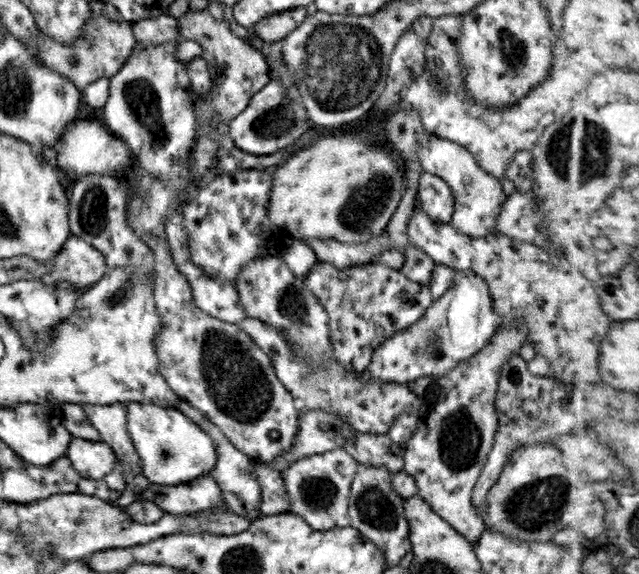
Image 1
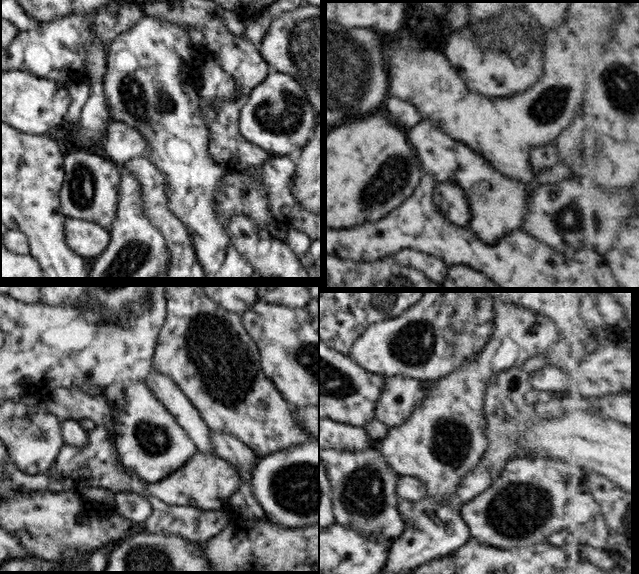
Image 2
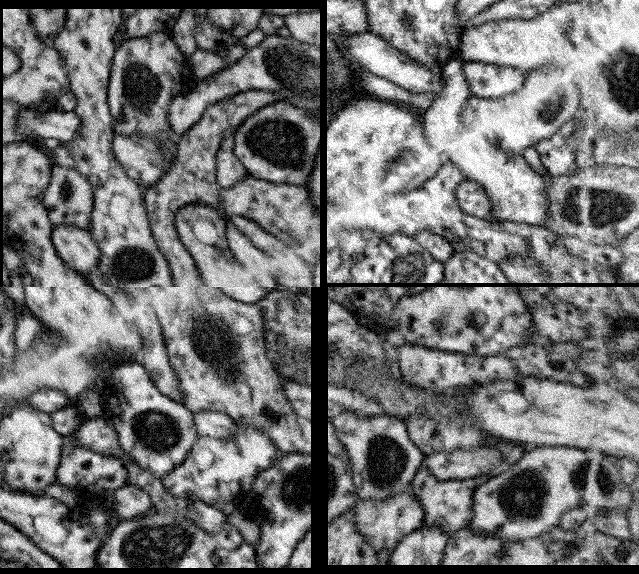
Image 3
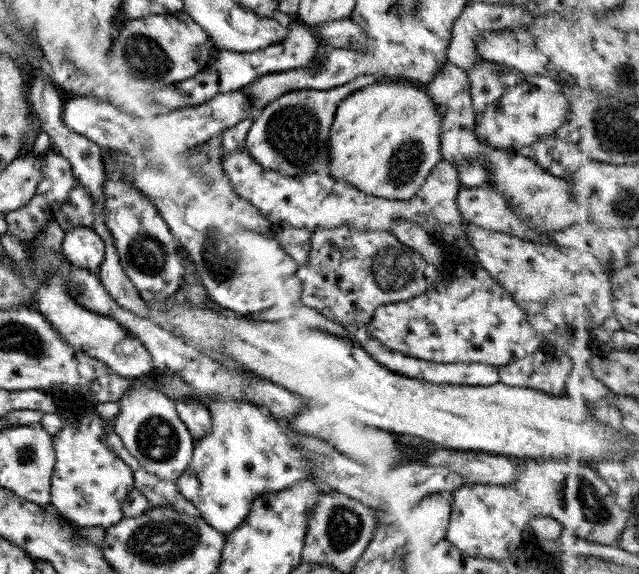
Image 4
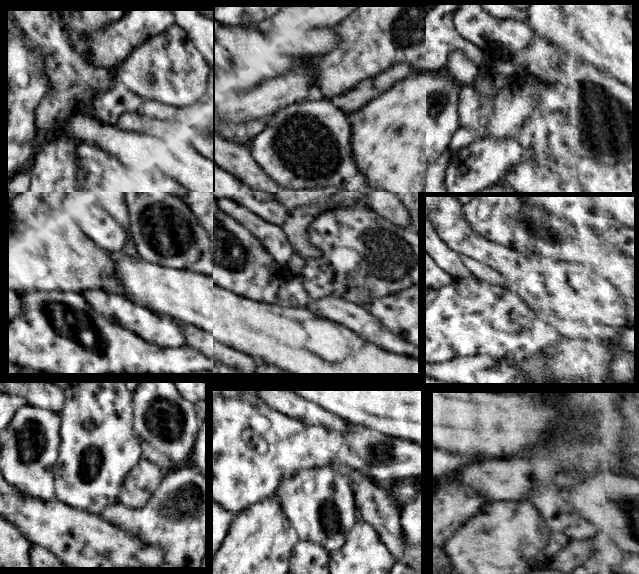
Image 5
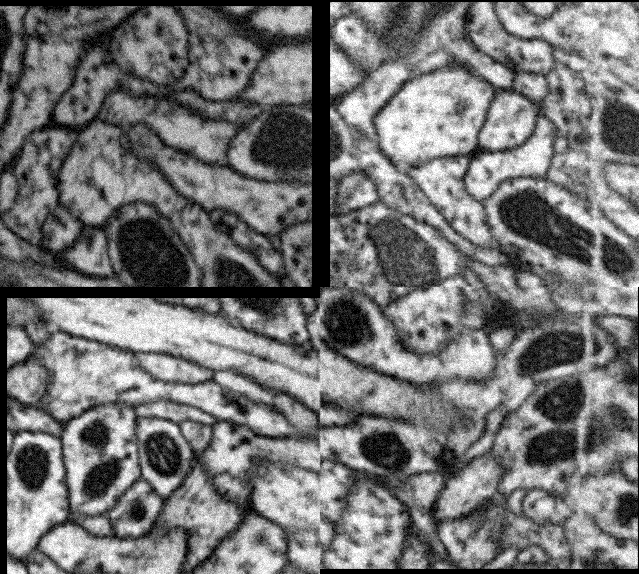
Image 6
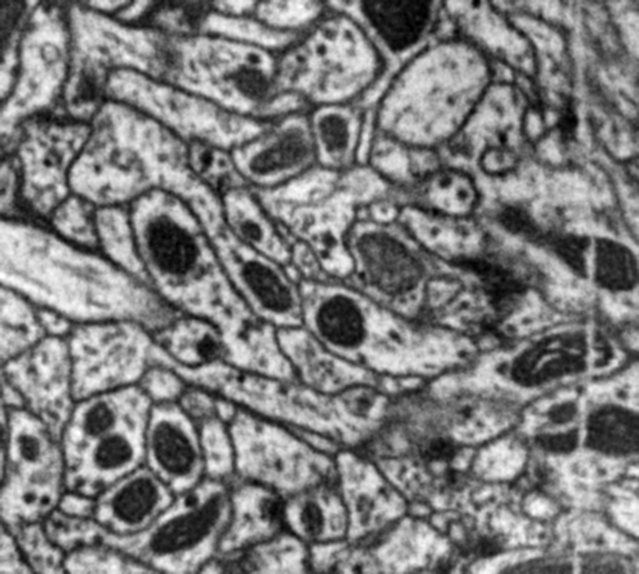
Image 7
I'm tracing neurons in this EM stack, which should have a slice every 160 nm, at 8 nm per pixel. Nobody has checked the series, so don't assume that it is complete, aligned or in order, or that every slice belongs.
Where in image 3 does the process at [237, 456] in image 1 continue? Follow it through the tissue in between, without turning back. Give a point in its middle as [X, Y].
[154, 358]

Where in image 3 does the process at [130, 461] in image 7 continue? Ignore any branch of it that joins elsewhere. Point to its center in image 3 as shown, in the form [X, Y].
[92, 477]

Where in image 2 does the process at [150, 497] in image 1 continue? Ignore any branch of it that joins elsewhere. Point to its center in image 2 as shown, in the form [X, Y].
[205, 481]

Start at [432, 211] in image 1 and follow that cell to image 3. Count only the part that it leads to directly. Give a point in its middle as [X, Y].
[470, 198]

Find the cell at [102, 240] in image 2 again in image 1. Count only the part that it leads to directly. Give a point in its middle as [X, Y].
[77, 263]

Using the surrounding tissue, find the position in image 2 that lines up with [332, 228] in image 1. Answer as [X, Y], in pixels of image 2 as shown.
[335, 229]

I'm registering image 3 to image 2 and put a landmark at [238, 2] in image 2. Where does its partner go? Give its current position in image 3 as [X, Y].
[219, 25]

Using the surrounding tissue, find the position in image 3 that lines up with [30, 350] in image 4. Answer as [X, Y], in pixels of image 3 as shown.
[17, 335]

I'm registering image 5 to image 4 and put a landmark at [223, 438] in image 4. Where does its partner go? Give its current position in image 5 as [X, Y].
[229, 430]

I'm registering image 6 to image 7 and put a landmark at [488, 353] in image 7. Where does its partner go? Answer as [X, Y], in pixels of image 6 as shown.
[490, 340]

